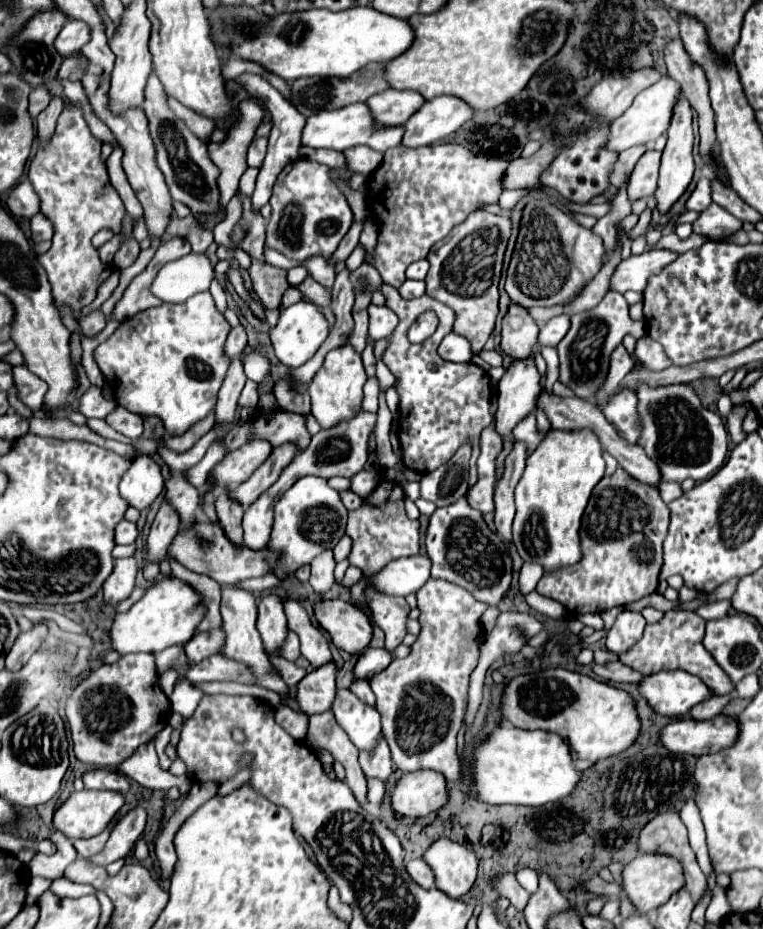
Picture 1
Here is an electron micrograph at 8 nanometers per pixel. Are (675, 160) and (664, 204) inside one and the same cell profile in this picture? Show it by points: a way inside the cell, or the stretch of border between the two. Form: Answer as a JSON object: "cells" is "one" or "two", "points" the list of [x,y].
{"cells":"one","points":[[672,182]]}

